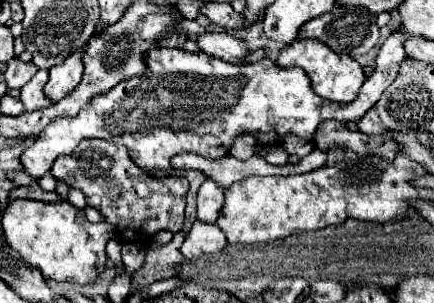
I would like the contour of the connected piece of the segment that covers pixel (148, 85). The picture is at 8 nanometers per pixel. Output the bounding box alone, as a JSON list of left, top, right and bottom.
[20,32,404,178]

